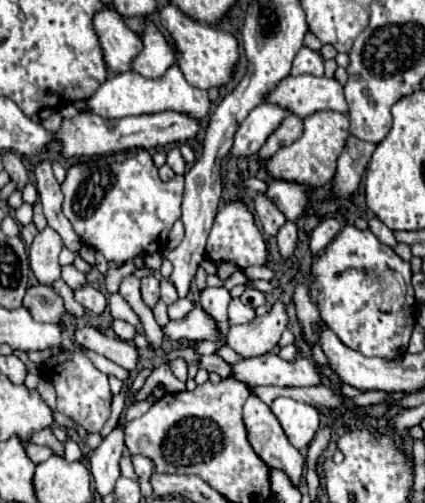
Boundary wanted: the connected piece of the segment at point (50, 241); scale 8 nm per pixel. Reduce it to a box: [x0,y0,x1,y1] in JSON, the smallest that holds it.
[28,227,62,285]

